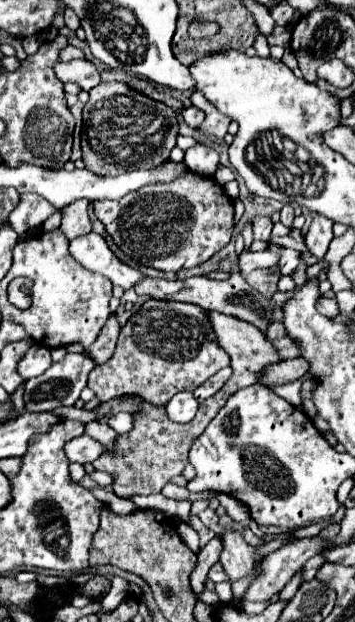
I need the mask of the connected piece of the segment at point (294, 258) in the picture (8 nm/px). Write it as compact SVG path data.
M270 245L268 251L280 253L280 275L292 277L296 273L298 263L300 263L300 253L298 251L292 251L292 249L286 249L286 247L276 247L276 245Z

